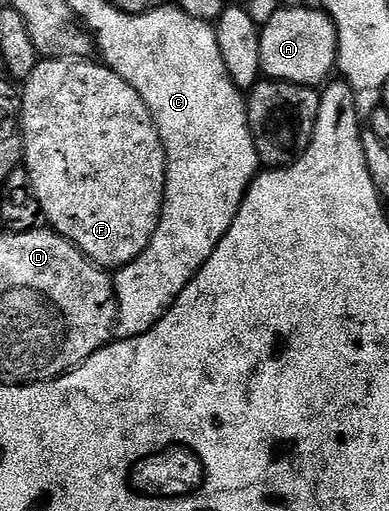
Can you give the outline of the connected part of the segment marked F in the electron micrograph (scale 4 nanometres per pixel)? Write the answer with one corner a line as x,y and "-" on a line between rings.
42,59
34,67
34,75
30,75
28,80
22,85
22,100
20,102
20,119
24,130
24,160
23,168
28,170
30,183
34,187
34,195
40,204
40,211
43,220
47,222
53,233
61,233
72,245
78,246
95,265
100,266
105,271
115,271
123,265
128,265
150,243
154,231
158,227
160,212
164,206
164,184
166,183
166,155
164,154
164,144
158,135
158,127
138,91
126,83
114,70
109,69
103,63
97,63
92,59

